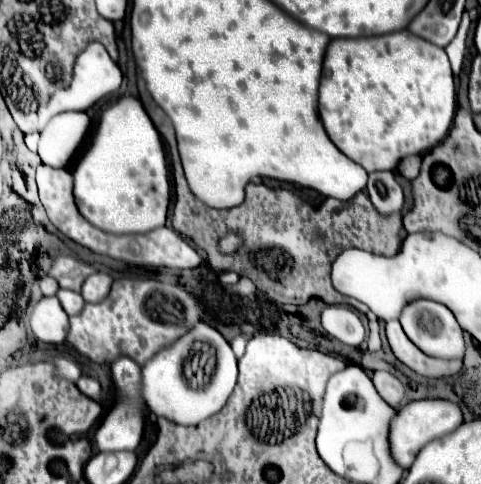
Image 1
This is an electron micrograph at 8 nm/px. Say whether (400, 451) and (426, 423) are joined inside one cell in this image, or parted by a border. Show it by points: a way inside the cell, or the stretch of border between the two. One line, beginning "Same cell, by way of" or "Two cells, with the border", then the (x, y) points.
Same cell, by way of (406, 431)

